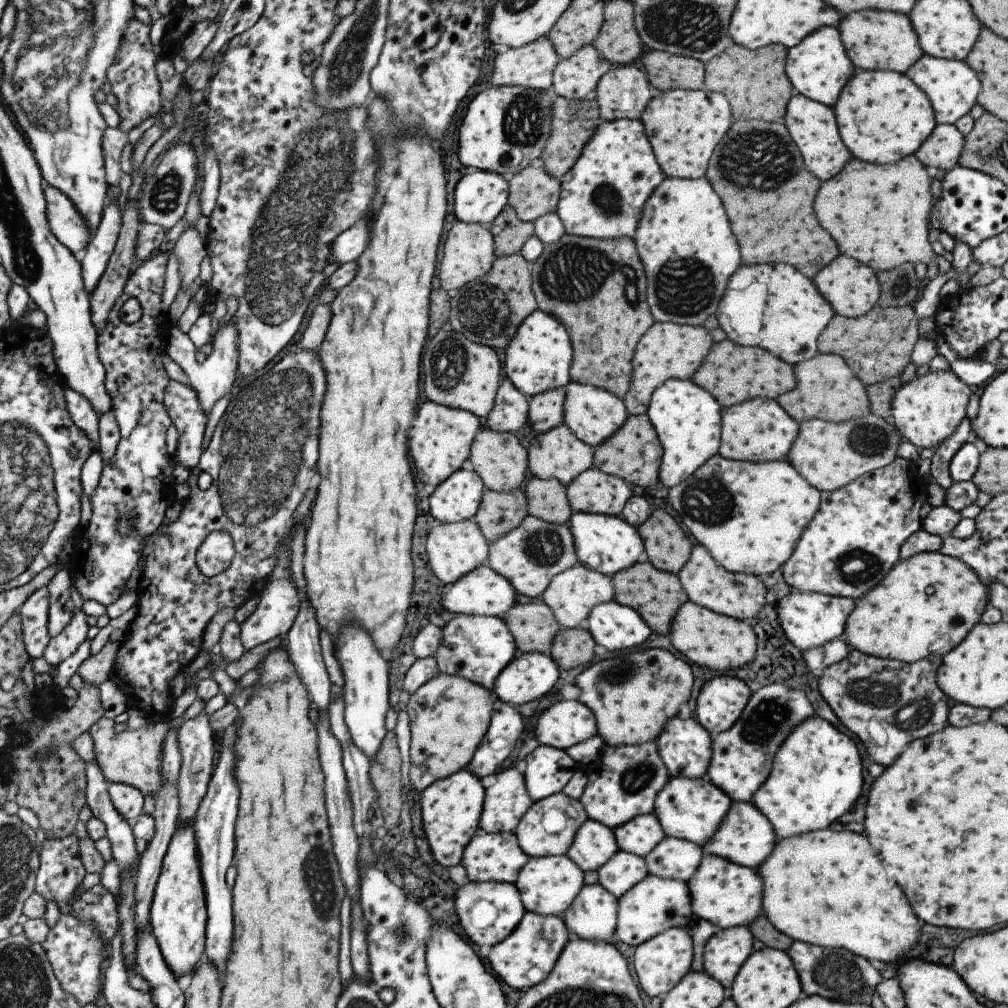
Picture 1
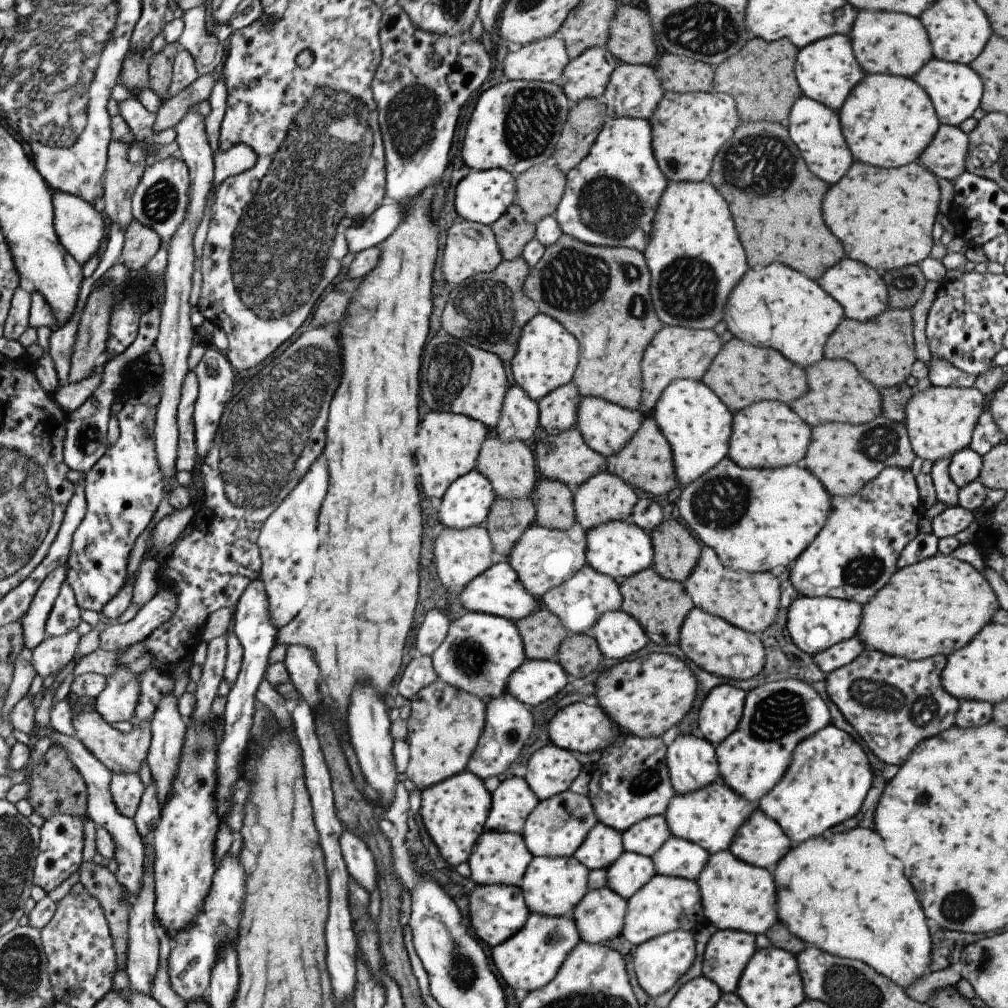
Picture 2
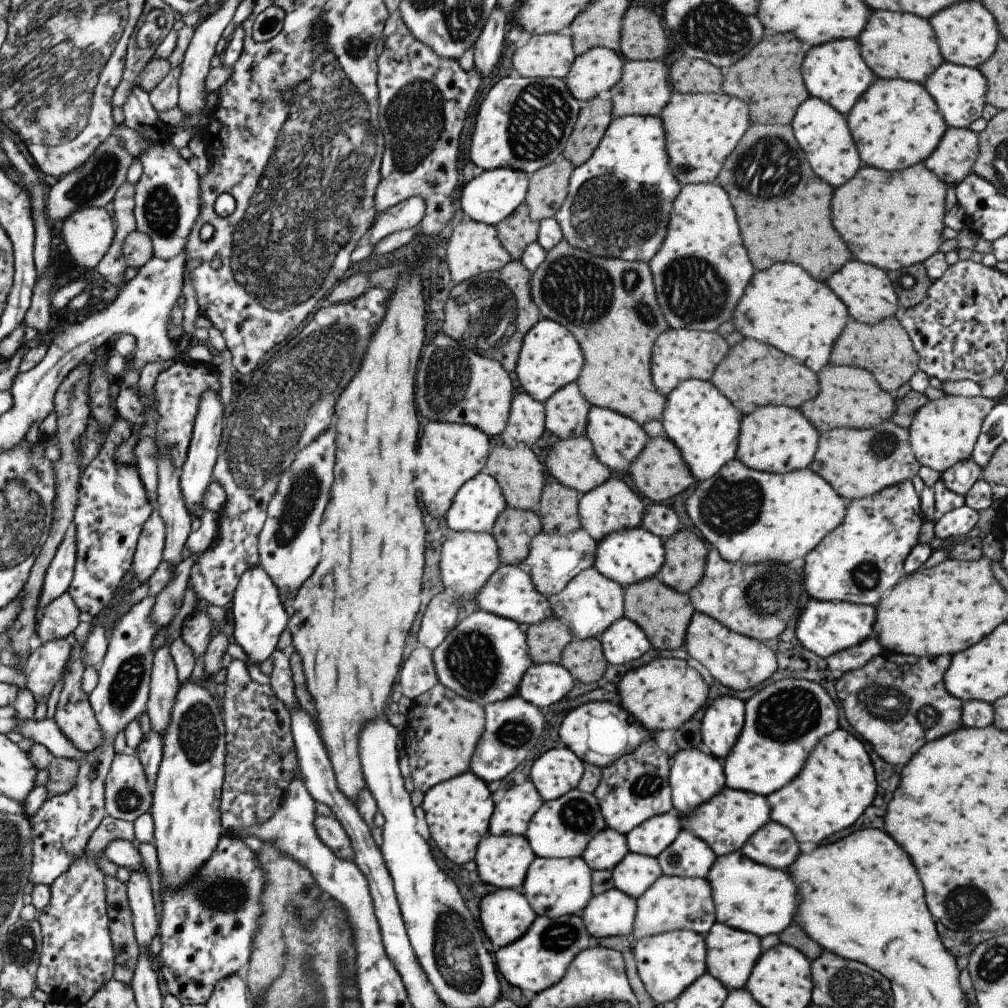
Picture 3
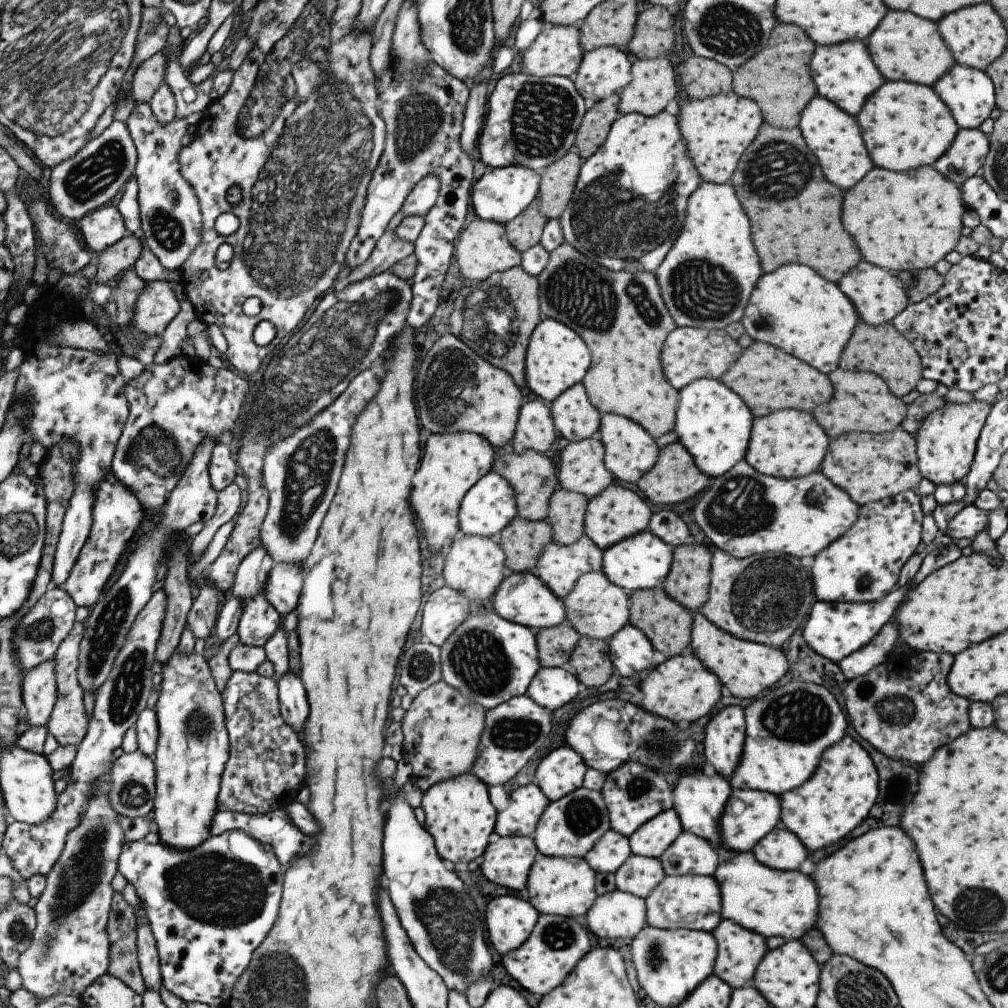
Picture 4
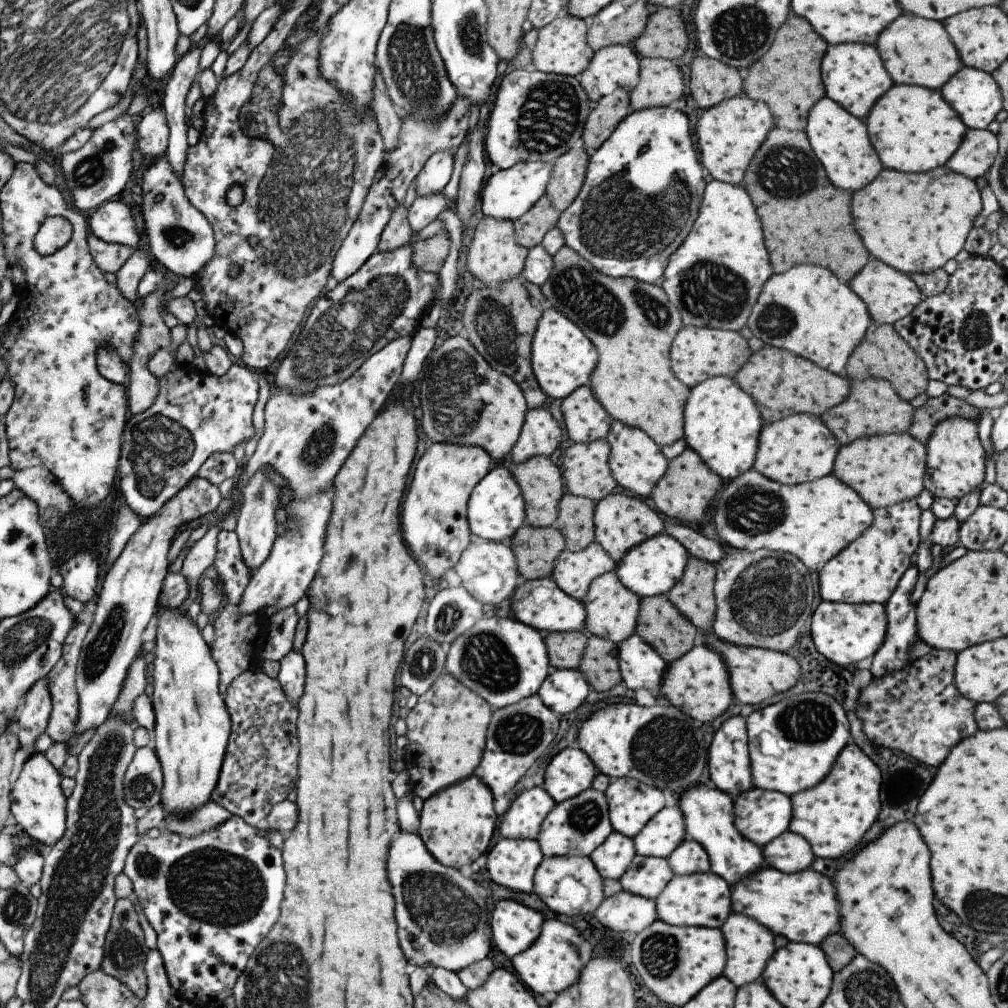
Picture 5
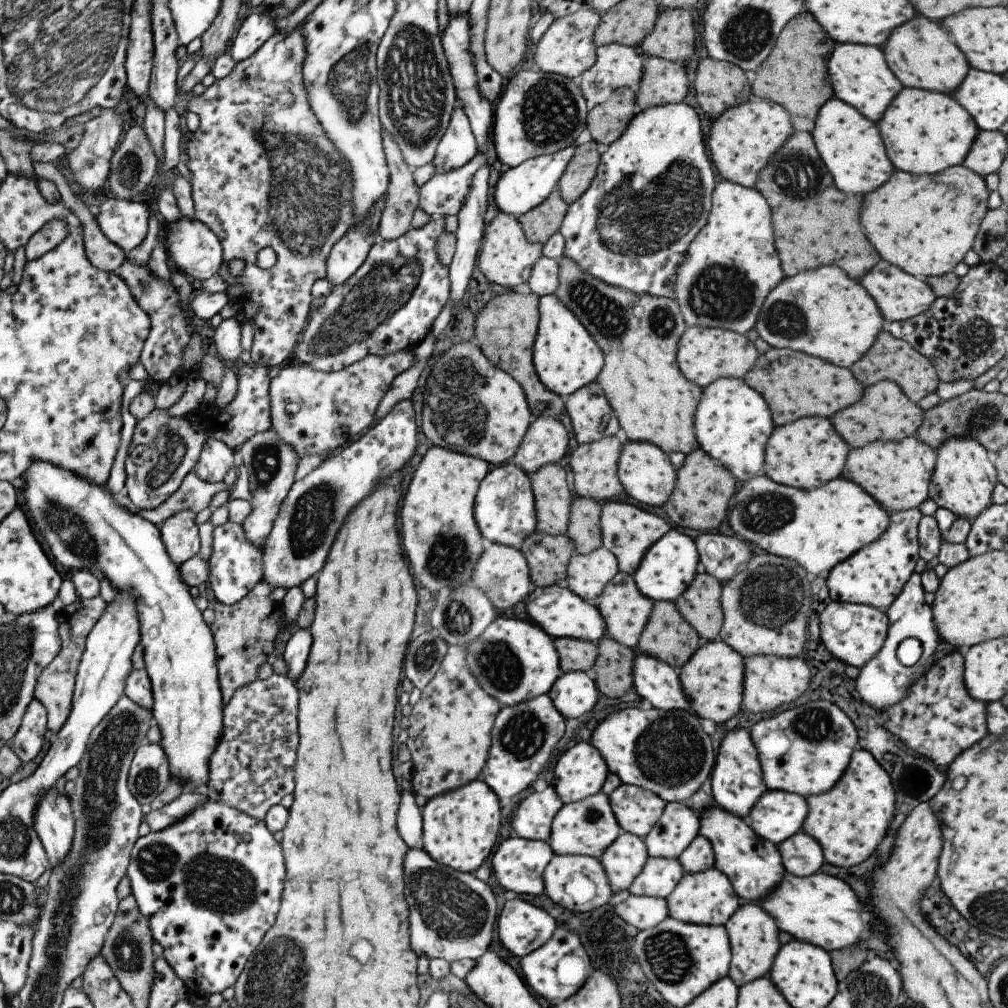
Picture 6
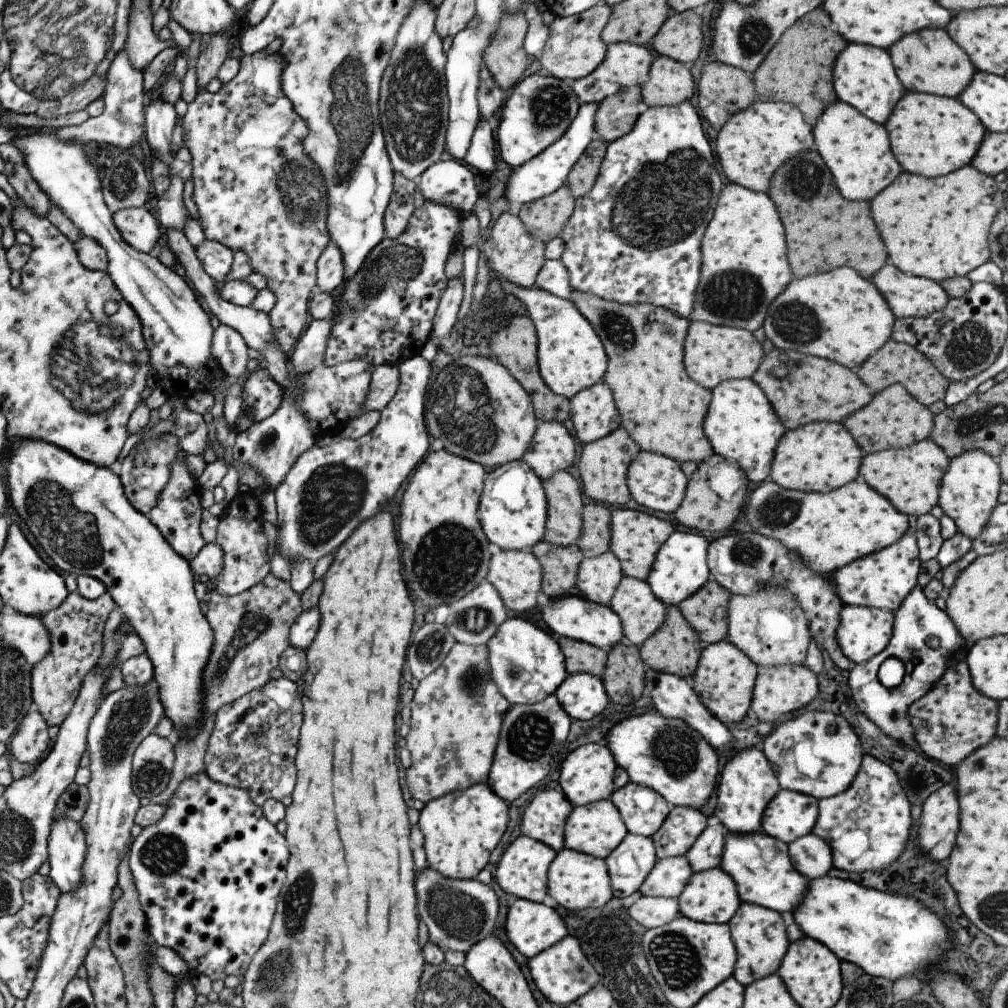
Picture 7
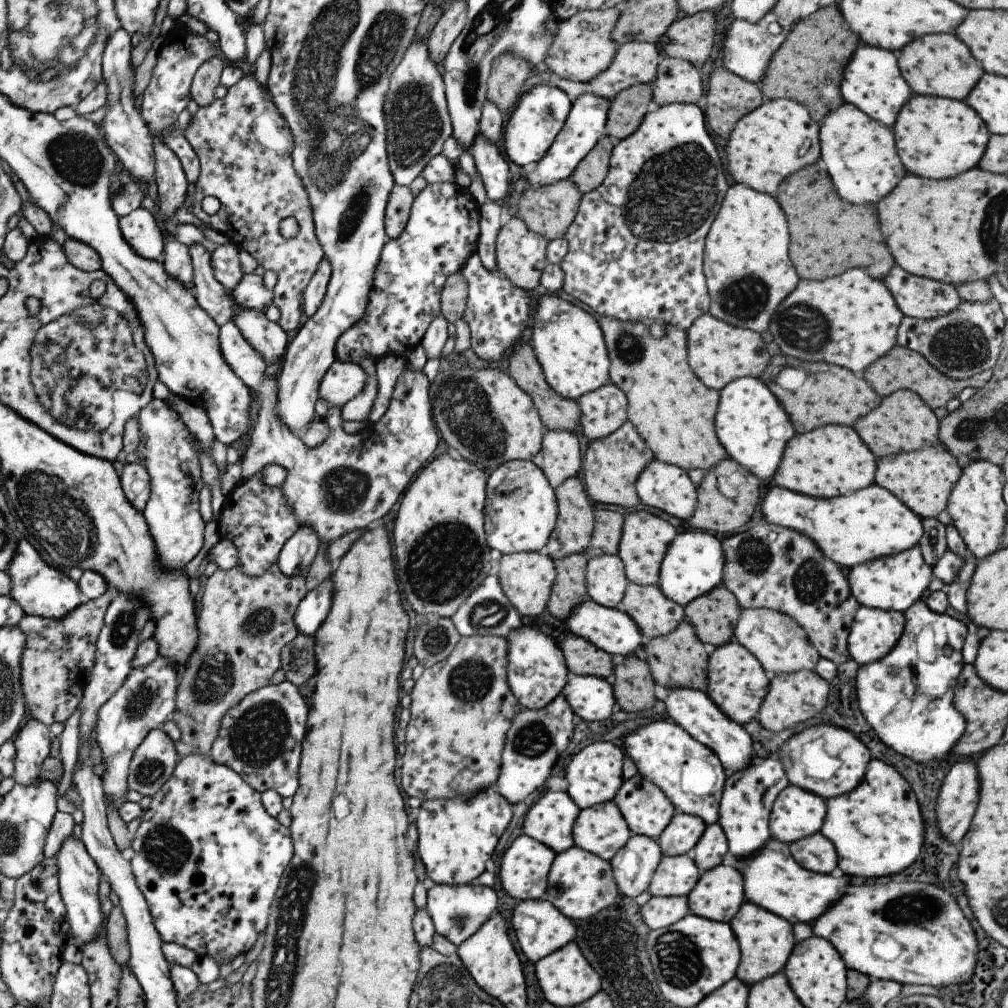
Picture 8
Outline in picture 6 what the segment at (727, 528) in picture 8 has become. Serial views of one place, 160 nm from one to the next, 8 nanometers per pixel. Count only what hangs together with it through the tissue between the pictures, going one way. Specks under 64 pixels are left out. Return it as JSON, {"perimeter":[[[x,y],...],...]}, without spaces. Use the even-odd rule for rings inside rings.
{"perimeter":[[[701,449],[692,450],[676,470],[675,484],[670,497],[662,504],[662,509],[679,528],[693,528],[699,532],[719,531],[725,523],[730,496],[738,487],[736,480],[726,468],[716,463]]]}

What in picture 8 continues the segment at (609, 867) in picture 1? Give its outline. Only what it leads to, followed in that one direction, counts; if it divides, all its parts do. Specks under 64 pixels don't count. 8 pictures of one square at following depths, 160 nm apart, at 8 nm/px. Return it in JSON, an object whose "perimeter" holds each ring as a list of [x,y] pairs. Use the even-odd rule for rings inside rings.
{"perimeter":[[[690,854],[662,856],[647,892],[651,897],[686,897],[700,873]]]}

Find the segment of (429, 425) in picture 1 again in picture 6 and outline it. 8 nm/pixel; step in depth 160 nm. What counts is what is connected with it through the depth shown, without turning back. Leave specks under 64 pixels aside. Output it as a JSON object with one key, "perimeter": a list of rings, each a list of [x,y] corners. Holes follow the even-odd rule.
{"perimeter":[[[432,444],[411,476],[411,482],[403,496],[403,550],[407,550],[407,562],[411,562],[411,570],[415,570],[415,580],[431,592],[437,592],[439,588],[453,590],[459,585],[469,584],[475,561],[483,550],[482,536],[473,516],[473,503],[477,487],[488,473],[487,464],[482,458]]]}

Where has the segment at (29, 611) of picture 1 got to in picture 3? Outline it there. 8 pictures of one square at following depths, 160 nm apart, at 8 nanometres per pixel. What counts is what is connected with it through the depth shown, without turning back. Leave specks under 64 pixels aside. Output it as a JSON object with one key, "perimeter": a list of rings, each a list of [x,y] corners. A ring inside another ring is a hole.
{"perimeter":[[[72,526],[64,536],[47,571],[38,604],[39,616],[41,616],[41,610],[48,607],[62,594],[68,592],[74,577],[77,561],[78,536],[76,527]]]}

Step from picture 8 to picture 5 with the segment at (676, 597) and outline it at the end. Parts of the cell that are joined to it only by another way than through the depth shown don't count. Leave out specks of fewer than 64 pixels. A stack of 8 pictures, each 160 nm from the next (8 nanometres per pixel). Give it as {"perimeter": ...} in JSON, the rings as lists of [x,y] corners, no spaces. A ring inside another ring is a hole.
{"perimeter":[[[661,532],[627,550],[622,558],[616,562],[612,571],[627,590],[641,599],[653,595],[666,595],[666,592],[682,575],[688,558],[688,552],[678,540],[665,534],[665,532]]]}

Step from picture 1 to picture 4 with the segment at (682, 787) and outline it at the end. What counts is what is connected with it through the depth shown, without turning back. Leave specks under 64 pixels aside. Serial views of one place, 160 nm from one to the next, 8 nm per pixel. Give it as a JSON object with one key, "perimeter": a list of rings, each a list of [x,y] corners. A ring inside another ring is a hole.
{"perimeter":[[[753,789],[731,791],[718,822],[719,843],[726,853],[750,851],[753,845],[770,830],[779,826],[780,802],[775,795]]]}

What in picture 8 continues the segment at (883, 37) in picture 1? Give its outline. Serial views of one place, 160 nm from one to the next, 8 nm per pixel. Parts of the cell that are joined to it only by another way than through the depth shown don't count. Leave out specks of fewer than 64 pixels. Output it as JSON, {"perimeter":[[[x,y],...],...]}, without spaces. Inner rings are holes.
{"perimeter":[[[929,33],[911,39],[896,52],[900,73],[915,95],[945,97],[963,101],[984,70],[970,50],[953,34]]]}

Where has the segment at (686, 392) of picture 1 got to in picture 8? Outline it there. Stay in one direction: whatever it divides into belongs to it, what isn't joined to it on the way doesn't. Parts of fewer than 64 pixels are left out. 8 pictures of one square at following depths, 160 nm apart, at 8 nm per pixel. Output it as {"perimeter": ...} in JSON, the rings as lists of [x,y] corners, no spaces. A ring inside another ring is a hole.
{"perimeter":[[[741,377],[718,390],[714,431],[726,456],[759,480],[771,478],[781,460],[786,442],[794,436],[786,412],[774,394],[757,378]]]}

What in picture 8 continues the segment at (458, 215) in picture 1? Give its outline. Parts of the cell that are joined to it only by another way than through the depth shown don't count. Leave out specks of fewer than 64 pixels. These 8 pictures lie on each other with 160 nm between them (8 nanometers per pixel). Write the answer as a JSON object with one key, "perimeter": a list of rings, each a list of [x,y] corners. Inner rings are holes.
{"perimeter":[[[587,93],[577,97],[547,152],[539,158],[534,170],[524,174],[530,187],[542,188],[543,185],[550,185],[568,178],[579,161],[591,150],[591,147],[595,146],[595,143],[606,134],[605,121],[609,103],[610,101],[607,99]]]}

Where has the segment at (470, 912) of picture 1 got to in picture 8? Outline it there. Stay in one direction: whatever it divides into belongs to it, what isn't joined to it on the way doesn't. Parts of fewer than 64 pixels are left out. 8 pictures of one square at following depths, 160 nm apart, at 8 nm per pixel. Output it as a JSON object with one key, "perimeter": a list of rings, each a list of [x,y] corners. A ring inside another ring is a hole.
{"perimeter":[[[543,899],[519,901],[512,910],[511,928],[519,948],[532,963],[571,942],[575,936],[572,921]]]}

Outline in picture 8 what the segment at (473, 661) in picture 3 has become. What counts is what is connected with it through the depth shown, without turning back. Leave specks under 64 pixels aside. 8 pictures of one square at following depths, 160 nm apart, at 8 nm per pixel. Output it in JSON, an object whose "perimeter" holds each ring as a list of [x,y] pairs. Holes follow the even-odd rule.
{"perimeter":[[[524,623],[514,632],[504,636],[506,640],[506,683],[511,694],[516,698],[518,704],[528,709],[542,709],[548,705],[566,685],[567,667],[560,651],[560,647],[553,641],[550,634],[546,634],[544,629]]]}

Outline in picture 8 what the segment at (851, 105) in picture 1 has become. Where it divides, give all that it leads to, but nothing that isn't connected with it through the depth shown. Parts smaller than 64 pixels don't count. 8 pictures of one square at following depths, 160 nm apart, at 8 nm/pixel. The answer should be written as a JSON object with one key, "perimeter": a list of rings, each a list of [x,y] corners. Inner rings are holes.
{"perimeter":[[[915,94],[899,109],[891,130],[906,172],[933,180],[951,178],[975,167],[990,135],[979,115],[965,102]]]}

